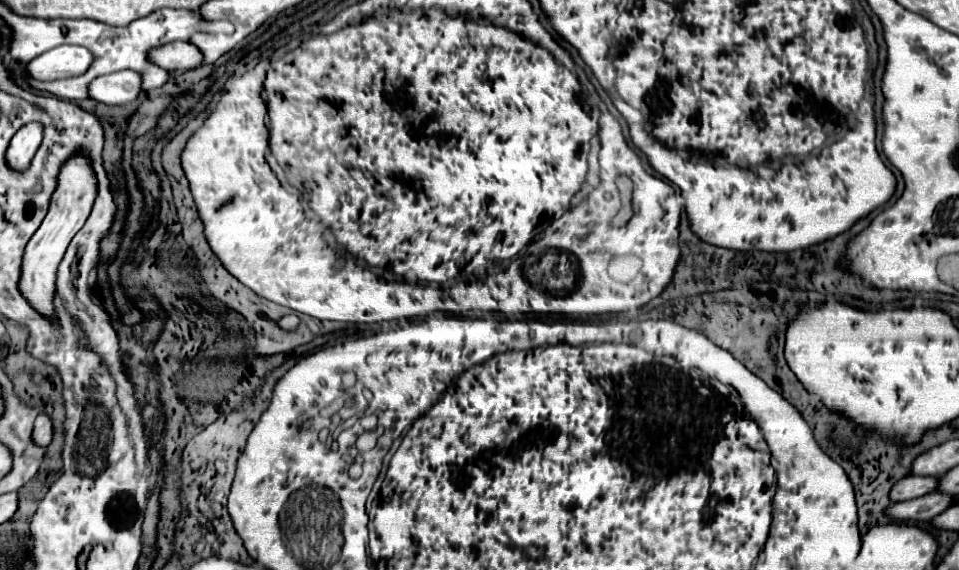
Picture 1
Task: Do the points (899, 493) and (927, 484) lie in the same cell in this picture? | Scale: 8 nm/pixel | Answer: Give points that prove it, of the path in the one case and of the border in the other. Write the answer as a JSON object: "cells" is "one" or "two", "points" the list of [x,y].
{"cells":"one","points":[[913,486]]}

